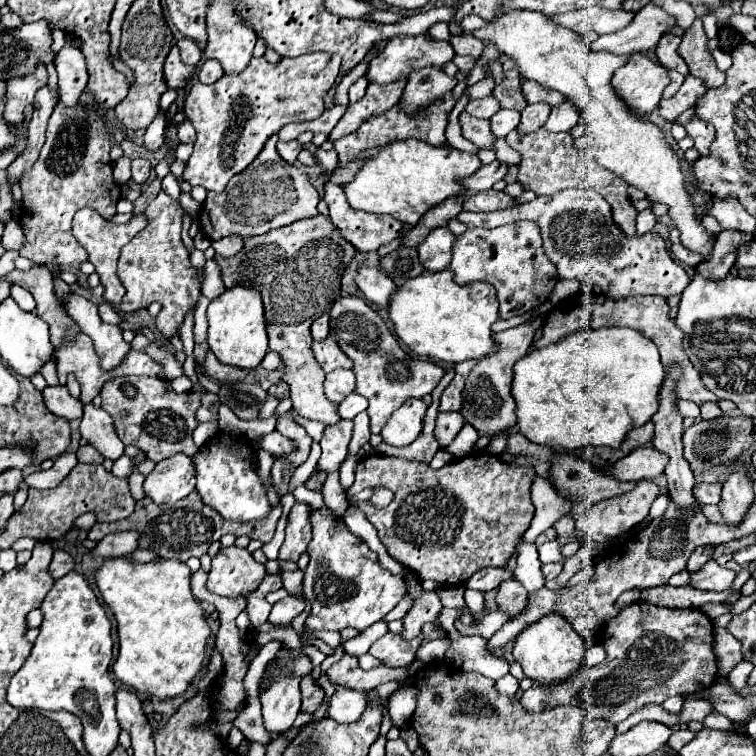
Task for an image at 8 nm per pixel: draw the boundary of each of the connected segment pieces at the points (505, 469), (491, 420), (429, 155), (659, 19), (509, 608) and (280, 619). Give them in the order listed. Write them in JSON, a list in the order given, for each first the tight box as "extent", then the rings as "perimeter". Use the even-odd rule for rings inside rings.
[{"extent":[347,454,535,586],"perimeter":[[[371,454],[359,460],[355,468],[355,482],[347,494],[353,496],[363,488],[373,486],[383,486],[395,492],[393,502],[385,510],[375,510],[373,506],[367,506],[367,502],[359,502],[357,506],[377,528],[379,540],[383,542],[391,558],[415,572],[421,580],[429,578],[437,584],[457,586],[485,566],[505,566],[513,556],[515,542],[529,528],[535,512],[531,502],[533,480],[535,470],[531,464],[505,464],[499,456],[493,454],[467,456],[459,462],[449,462],[439,470],[433,470],[429,464],[409,462],[405,458]]]},{"extent":[459,318,543,438],"perimeter":[[[535,318],[531,322],[525,322],[521,326],[495,334],[495,342],[497,342],[495,354],[489,354],[487,358],[483,358],[483,362],[479,362],[467,376],[465,388],[463,388],[463,406],[461,406],[459,414],[463,416],[465,424],[471,424],[479,432],[479,436],[493,438],[493,436],[517,432],[515,400],[511,396],[513,364],[529,352],[531,344],[533,344],[533,336],[541,326],[543,326],[543,318]],[[489,382],[493,386],[489,386]]]},{"extent":[343,140,481,226],"perimeter":[[[395,140],[367,156],[355,178],[343,186],[347,202],[355,210],[389,214],[399,222],[415,226],[419,218],[443,200],[463,194],[457,178],[471,176],[481,168],[477,154],[461,152],[451,146],[437,148],[421,140]]]},{"extent":[591,2,675,56],"perimeter":[[[651,2],[635,14],[629,26],[613,34],[599,36],[591,46],[593,50],[613,50],[613,54],[617,56],[629,56],[639,50],[655,48],[659,38],[667,34],[673,26],[675,22],[671,22],[669,14],[661,6],[655,6]]]},{"extent":[497,578,529,616],"perimeter":[[[509,578],[509,580],[501,582],[499,592],[497,592],[499,610],[507,612],[509,616],[517,616],[525,608],[527,596],[529,596],[527,590],[515,578]]]},{"extent":[269,596,305,626],"perimeter":[[[287,596],[287,598],[279,600],[279,602],[273,606],[273,610],[271,610],[271,614],[269,614],[269,620],[271,620],[273,624],[279,624],[279,626],[289,626],[291,620],[293,620],[297,614],[301,614],[303,610],[305,610],[305,602],[303,602],[301,598]]]}]

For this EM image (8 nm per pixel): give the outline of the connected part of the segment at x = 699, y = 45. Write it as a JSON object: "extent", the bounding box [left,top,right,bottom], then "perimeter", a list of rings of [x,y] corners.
{"extent":[679,18,725,88],"perimeter":[[[695,18],[691,28],[687,28],[679,46],[679,54],[687,62],[689,72],[701,78],[709,88],[717,88],[725,82],[725,72],[715,66],[715,60],[707,50],[707,34],[703,30],[701,18]]]}

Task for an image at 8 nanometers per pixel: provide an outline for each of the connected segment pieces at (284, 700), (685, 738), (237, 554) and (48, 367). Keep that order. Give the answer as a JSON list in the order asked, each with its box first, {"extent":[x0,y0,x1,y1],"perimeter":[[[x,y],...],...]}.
[{"extent":[261,666,301,736],"perimeter":[[[267,666],[267,670],[273,674],[273,684],[261,694],[263,722],[271,736],[279,736],[293,726],[299,714],[301,678],[289,678],[279,666]]]},{"extent":[667,730,695,752],"perimeter":[[[677,730],[677,732],[673,732],[671,734],[671,738],[669,738],[669,742],[667,742],[667,746],[669,748],[673,748],[675,752],[679,752],[687,742],[691,742],[695,738],[695,734],[691,732],[691,730]]]},{"extent":[205,548,265,598],"perimeter":[[[221,548],[211,560],[205,588],[213,594],[237,598],[257,590],[265,576],[265,566],[255,562],[245,548]]]},{"extent":[41,358,57,386],"perimeter":[[[53,358],[53,360],[49,360],[49,362],[47,362],[45,366],[43,366],[41,374],[43,374],[43,378],[47,380],[47,386],[57,386],[57,372],[55,372],[55,358]]]}]

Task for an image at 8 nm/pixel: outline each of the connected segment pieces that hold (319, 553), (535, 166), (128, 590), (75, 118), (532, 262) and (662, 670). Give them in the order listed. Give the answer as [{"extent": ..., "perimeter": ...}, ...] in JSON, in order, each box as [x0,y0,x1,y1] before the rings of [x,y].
[{"extent":[303,510,405,632],"perimeter":[[[311,510],[311,528],[313,538],[307,546],[311,560],[303,578],[303,592],[311,610],[305,626],[341,632],[347,626],[365,630],[383,620],[383,616],[405,596],[405,580],[381,568],[377,554],[371,552],[361,538],[351,534],[343,520],[335,518],[331,510]]]},{"extent":[505,128,637,238],"perimeter":[[[542,128],[531,134],[519,134],[517,130],[513,130],[511,134],[505,136],[505,142],[511,148],[515,148],[517,152],[521,152],[521,156],[523,156],[523,160],[519,164],[517,182],[523,184],[525,190],[533,190],[535,194],[555,194],[565,188],[591,188],[591,190],[603,194],[603,198],[611,204],[613,220],[625,232],[625,236],[627,238],[635,236],[637,210],[631,204],[629,194],[627,194],[629,184],[623,182],[621,178],[617,178],[613,172],[601,168],[587,150],[577,150],[573,146],[573,138],[567,132],[555,134],[546,131],[546,136],[544,136]]]},{"extent":[95,556,211,700],"perimeter":[[[119,556],[111,558],[109,562],[103,562],[101,568],[95,572],[97,588],[117,620],[119,654],[113,664],[113,672],[121,684],[139,690],[143,694],[157,696],[159,700],[165,700],[183,694],[191,684],[191,680],[203,670],[205,646],[211,636],[211,630],[207,626],[205,612],[191,594],[189,578],[191,570],[187,568],[187,564],[175,562],[175,558],[173,560],[155,558],[153,562],[139,564],[131,558]]]},{"extent":[19,92,121,270],"perimeter":[[[83,92],[83,98],[79,102],[81,106],[77,108],[67,108],[63,102],[59,102],[49,118],[47,126],[47,140],[41,148],[41,154],[37,162],[27,170],[27,174],[21,180],[21,192],[23,192],[23,204],[21,204],[21,214],[19,214],[19,224],[25,232],[25,244],[19,250],[23,258],[29,258],[33,262],[45,264],[45,266],[73,266],[75,270],[81,268],[81,264],[87,260],[87,252],[81,250],[79,242],[75,236],[69,240],[71,232],[71,218],[75,216],[77,210],[83,206],[89,206],[97,210],[105,220],[111,220],[117,214],[117,202],[121,198],[121,188],[113,180],[113,162],[110,158],[111,138],[105,128],[103,116],[97,114],[95,100]]]},{"extent":[451,220,557,319],"perimeter":[[[519,220],[497,228],[467,228],[455,238],[451,266],[457,284],[485,280],[495,286],[499,302],[499,318],[509,319],[541,306],[555,288],[557,270],[543,254],[541,234],[535,222]]]},{"extent":[521,602,717,724],"perimeter":[[[635,602],[629,608],[621,610],[615,618],[605,622],[605,652],[607,658],[603,664],[593,668],[579,668],[573,678],[567,682],[559,682],[559,686],[531,686],[523,692],[521,704],[529,712],[539,712],[543,708],[553,708],[561,704],[571,704],[577,708],[587,710],[589,718],[613,718],[615,724],[623,722],[635,710],[643,708],[645,704],[663,704],[671,696],[683,694],[701,694],[717,680],[717,662],[713,654],[713,624],[701,610],[689,608],[665,608],[655,606],[649,602]]]}]

